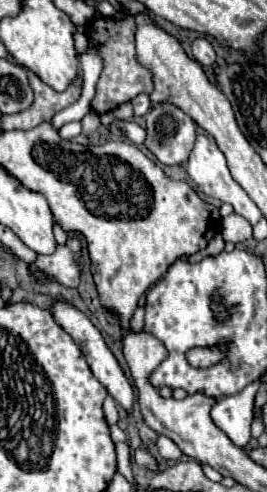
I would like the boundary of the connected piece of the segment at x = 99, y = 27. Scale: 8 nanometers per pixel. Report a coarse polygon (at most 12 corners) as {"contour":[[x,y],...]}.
{"contour":[[94,16],[86,36],[104,68],[90,108],[106,114],[152,90],[136,60],[134,16]]}

